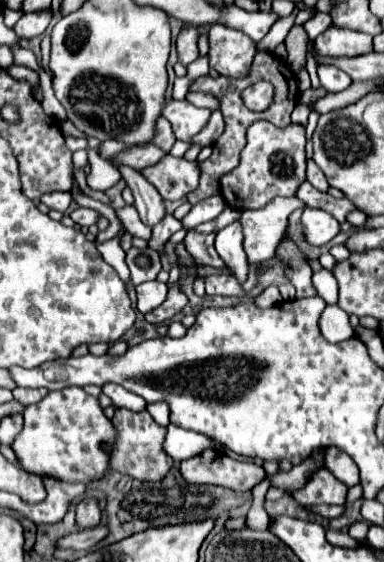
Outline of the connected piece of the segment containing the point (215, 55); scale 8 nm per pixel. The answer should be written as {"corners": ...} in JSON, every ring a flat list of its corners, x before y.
{"corners":[[214,24,208,32,208,44,210,68,228,78,248,76,256,54,256,44,250,36,226,24]]}

